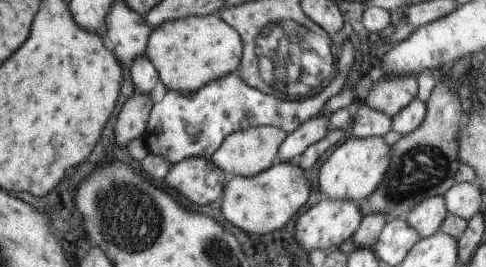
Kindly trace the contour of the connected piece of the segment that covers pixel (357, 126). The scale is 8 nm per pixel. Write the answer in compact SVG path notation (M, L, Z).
M363 104L354 117L352 137L364 140L370 137L384 137L391 131L392 118Z

